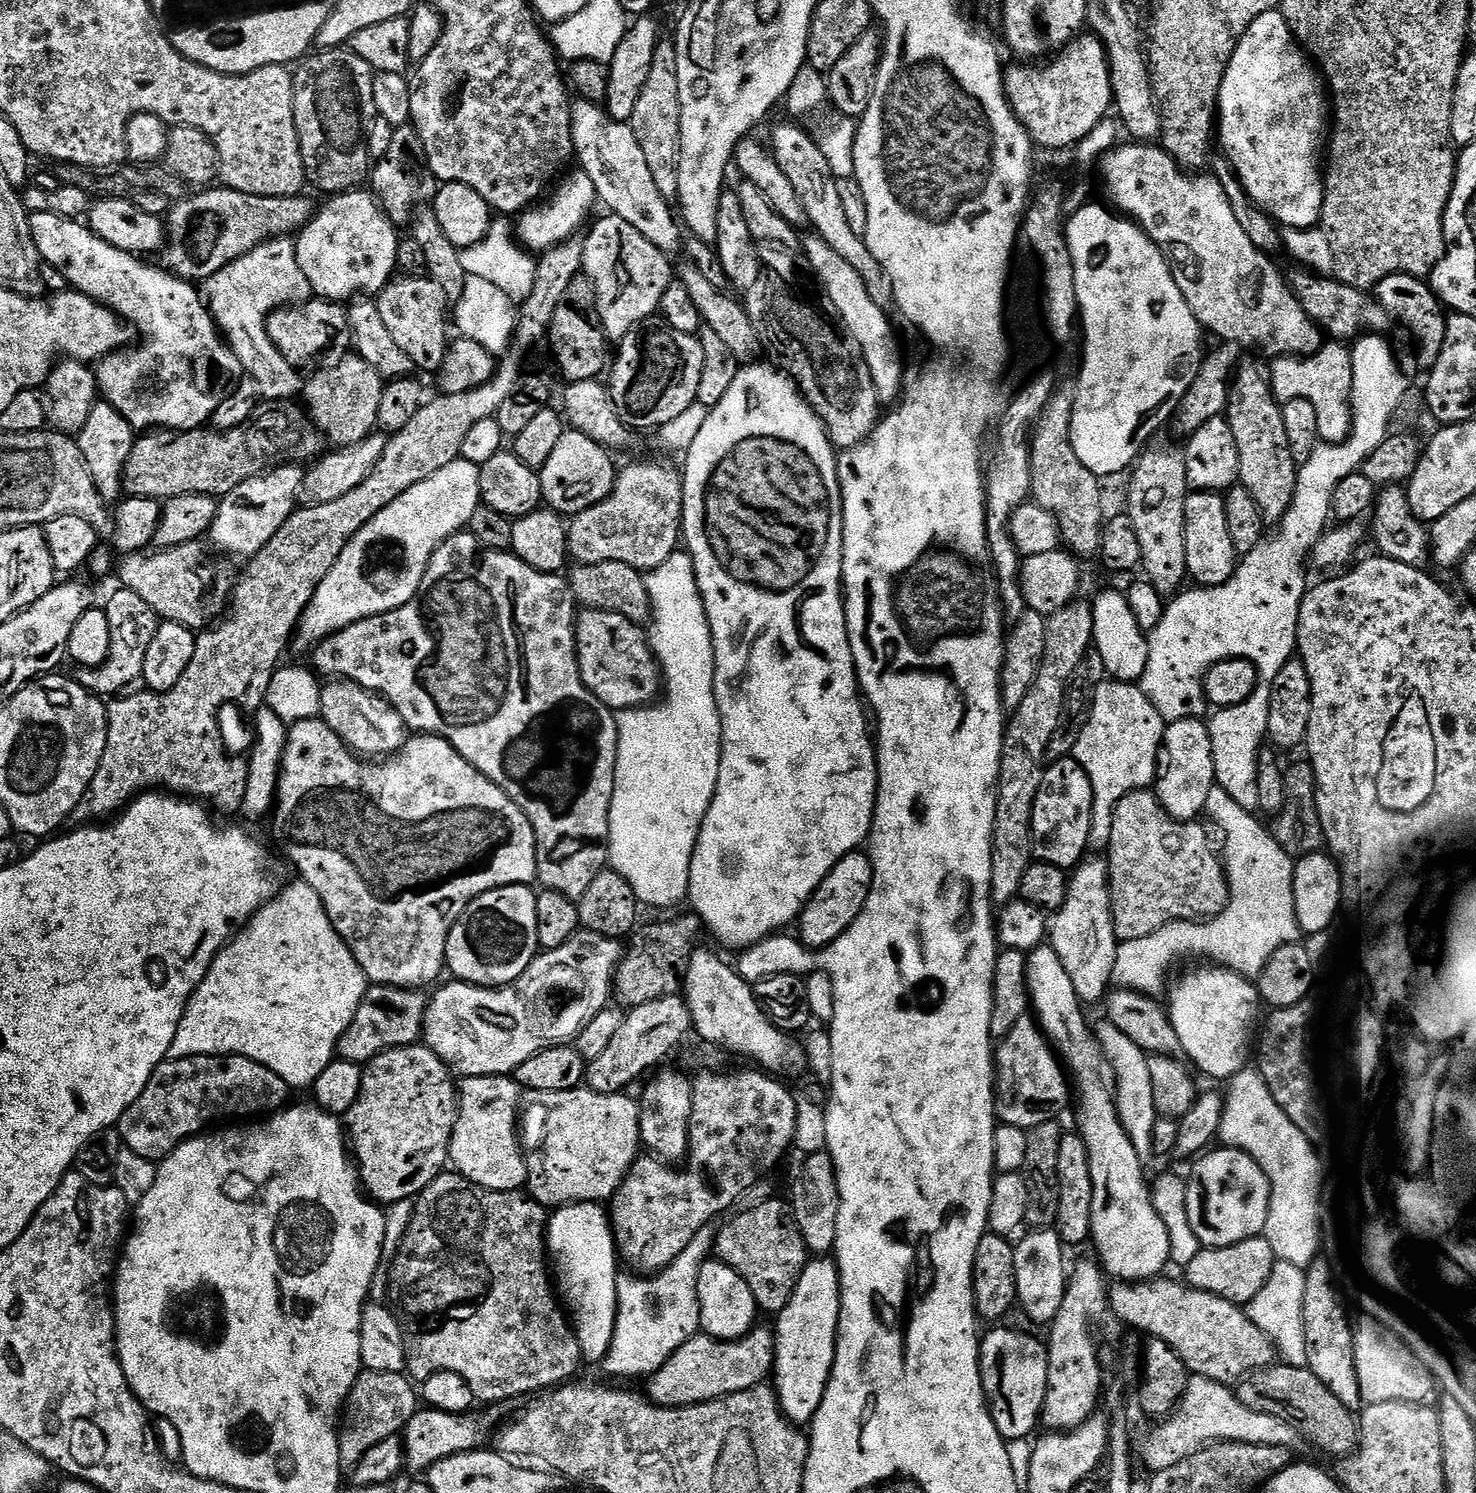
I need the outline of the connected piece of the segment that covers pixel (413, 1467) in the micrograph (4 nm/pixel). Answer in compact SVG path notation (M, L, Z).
M492 1406L487 1409L488 1416L472 1416L458 1412L443 1412L437 1408L425 1407L417 1411L402 1432L404 1442L404 1459L407 1471L427 1473L440 1460L457 1456L463 1452L474 1452L485 1447L493 1435L492 1424L499 1425L499 1407Z

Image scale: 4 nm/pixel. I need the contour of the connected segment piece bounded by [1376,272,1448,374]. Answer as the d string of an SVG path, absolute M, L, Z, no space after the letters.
M1398 272L1388 275L1377 285L1376 296L1391 315L1400 316L1401 322L1410 329L1410 344L1415 351L1407 352L1406 360L1403 359L1402 362L1403 371L1408 374L1416 368L1423 372L1430 371L1437 362L1443 342L1446 340L1448 321L1447 315L1444 316L1445 309L1431 285L1419 276Z

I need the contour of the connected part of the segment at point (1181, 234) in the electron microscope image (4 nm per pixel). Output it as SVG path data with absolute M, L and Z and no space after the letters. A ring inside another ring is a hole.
M1127 143L1109 149L1102 157L1107 203L1117 213L1139 224L1140 229L1162 249L1164 259L1170 262L1174 282L1178 290L1182 290L1201 329L1208 331L1209 328L1214 335L1233 340L1244 348L1265 348L1273 352L1272 356L1276 358L1303 357L1318 350L1322 344L1320 329L1302 310L1286 276L1284 278L1268 261L1271 259L1259 252L1250 238L1246 238L1246 230L1242 230L1242 225L1238 223L1216 177L1211 174L1189 174L1177 165L1170 153L1155 143Z

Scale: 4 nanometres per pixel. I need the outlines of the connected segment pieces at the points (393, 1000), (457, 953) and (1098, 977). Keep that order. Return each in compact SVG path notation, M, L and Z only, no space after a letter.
M388 984L369 987L358 1006L358 1014L354 1014L354 1022L350 1022L346 1034L342 1034L338 1049L339 1059L364 1066L375 1056L381 1056L391 1048L405 1048L407 1044L417 1043L424 1030L424 1015L428 1009L429 997L424 995L423 991L414 988L391 988Z
M511 884L505 888L495 888L483 892L466 906L466 910L458 918L458 922L450 930L450 938L446 942L447 971L453 972L457 981L466 984L479 984L481 988L500 988L513 984L536 959L541 951L538 942L538 910L536 909L537 893L526 884Z
M1085 858L1076 865L1068 882L1068 893L1060 908L1055 909L1050 920L1050 947L1056 951L1070 982L1074 982L1076 996L1085 1005L1098 1003L1112 984L1112 970L1118 941L1112 925L1112 897L1108 890L1108 865L1103 859Z

